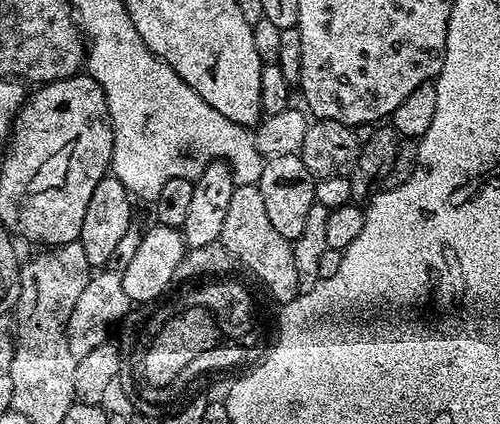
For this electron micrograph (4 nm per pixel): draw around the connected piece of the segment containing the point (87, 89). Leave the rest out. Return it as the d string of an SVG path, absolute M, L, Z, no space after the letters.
M79 72L71 78L62 78L59 82L48 82L37 87L34 95L23 101L17 118L21 122L30 122L30 134L40 134L46 140L62 142L60 150L54 156L54 164L59 168L56 176L64 176L68 154L66 150L86 150L86 164L109 167L114 151L114 127L110 124L110 113L106 107L106 97L100 84L89 73Z

